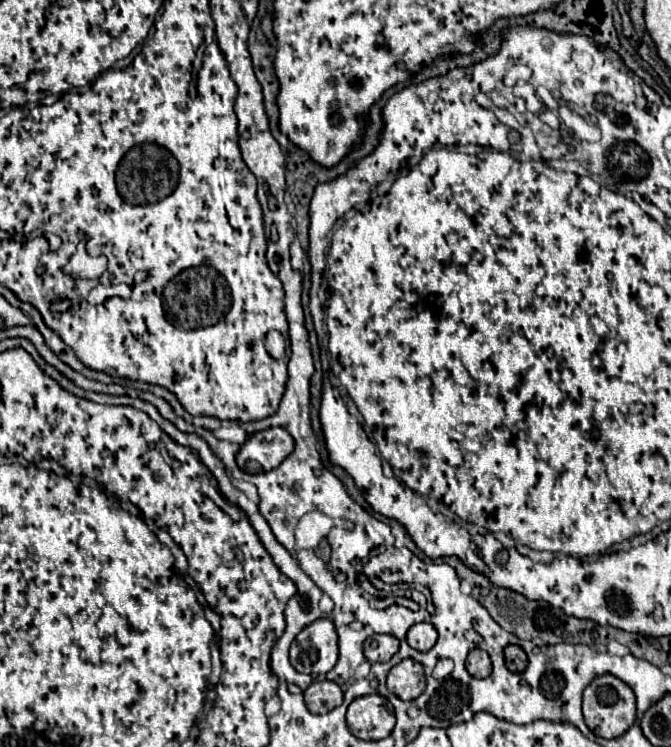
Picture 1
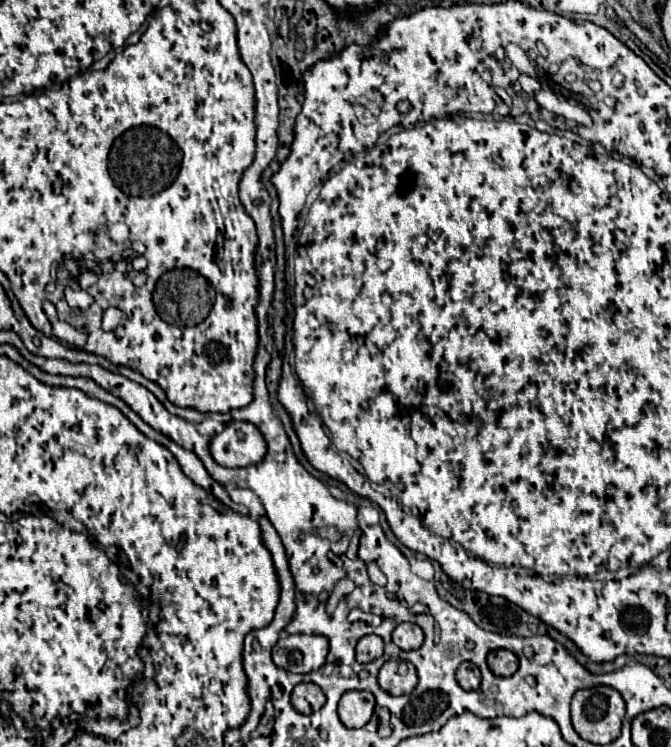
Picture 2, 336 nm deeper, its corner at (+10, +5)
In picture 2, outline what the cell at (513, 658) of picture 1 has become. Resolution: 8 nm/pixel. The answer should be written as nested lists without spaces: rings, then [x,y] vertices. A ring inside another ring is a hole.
[[[495,649],[487,655],[487,663],[489,663],[489,669],[495,673],[495,675],[501,675],[501,677],[511,677],[517,667],[519,667],[519,659],[513,651],[507,651],[507,649]]]

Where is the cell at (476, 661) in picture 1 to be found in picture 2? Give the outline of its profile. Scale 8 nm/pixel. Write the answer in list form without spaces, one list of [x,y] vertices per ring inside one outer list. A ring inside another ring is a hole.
[[[463,661],[463,663],[459,665],[459,669],[457,669],[457,681],[459,681],[459,685],[461,685],[463,689],[467,689],[467,691],[477,689],[479,683],[481,683],[479,667],[473,665],[471,661]]]

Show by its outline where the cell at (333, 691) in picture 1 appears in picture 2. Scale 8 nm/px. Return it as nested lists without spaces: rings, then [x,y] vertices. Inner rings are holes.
[[[299,683],[291,695],[291,705],[303,715],[319,711],[323,707],[323,701],[325,701],[325,693],[315,683]]]

